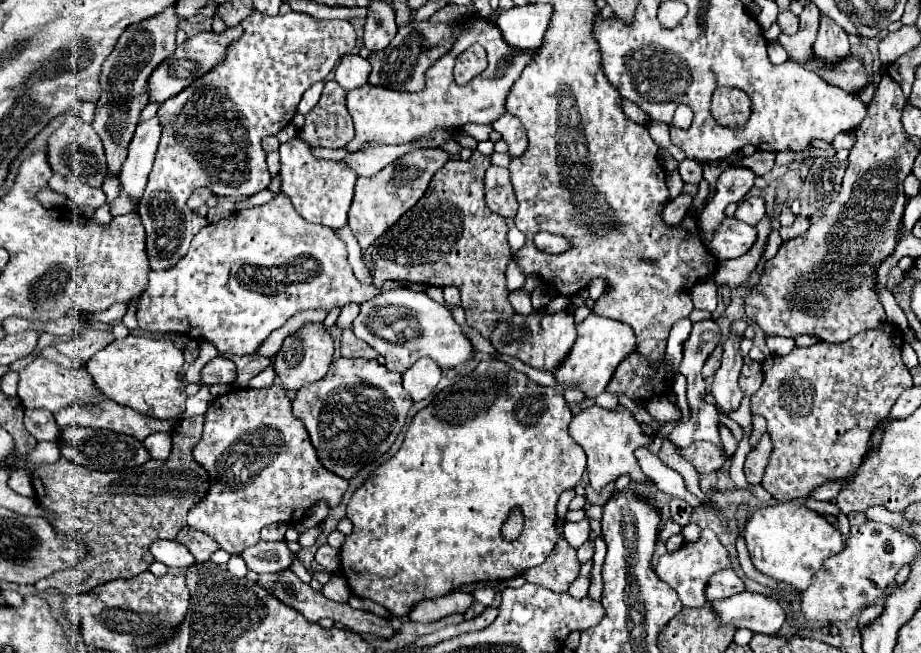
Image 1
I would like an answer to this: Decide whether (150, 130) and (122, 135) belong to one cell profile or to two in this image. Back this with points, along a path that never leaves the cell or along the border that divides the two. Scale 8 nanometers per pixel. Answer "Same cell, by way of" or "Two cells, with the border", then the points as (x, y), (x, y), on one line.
Two cells, with the border (119, 178), (121, 168), (123, 167), (125, 160), (128, 158), (128, 147), (129, 144), (132, 142), (139, 121)

